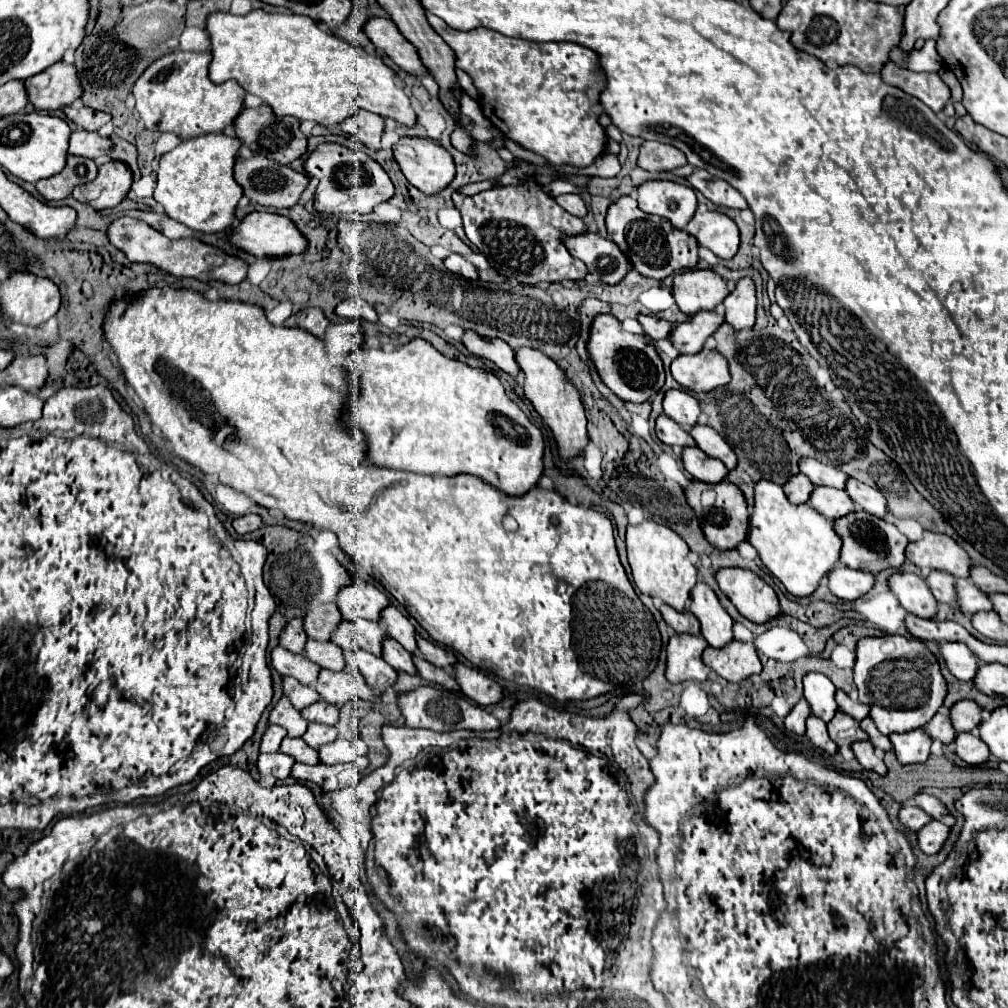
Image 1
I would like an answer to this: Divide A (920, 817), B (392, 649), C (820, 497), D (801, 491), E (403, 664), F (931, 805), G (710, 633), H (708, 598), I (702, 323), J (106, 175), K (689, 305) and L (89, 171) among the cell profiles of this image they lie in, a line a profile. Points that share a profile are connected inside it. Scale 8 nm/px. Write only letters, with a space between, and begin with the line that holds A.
A
B E
C
D
F
G H
I
J
K
L

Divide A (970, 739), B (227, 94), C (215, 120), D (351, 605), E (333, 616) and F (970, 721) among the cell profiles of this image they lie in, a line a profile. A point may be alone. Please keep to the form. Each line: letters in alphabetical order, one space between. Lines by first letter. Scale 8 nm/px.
A
B C
D
E
F

